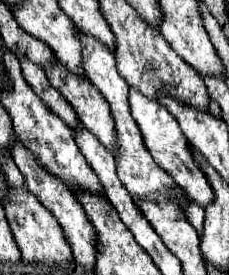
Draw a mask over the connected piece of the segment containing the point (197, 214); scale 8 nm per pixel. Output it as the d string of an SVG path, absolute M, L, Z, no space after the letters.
M188 199L188 207L186 207L186 217L188 221L198 229L198 233L202 233L202 221L204 221L204 209L198 207L192 199Z

